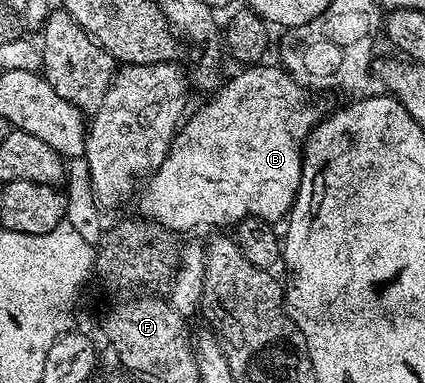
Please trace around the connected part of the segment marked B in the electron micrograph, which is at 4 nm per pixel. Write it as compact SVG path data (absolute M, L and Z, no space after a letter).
M262 63L243 68L246 70L236 74L222 90L219 88L207 105L200 106L195 113L193 110L183 120L160 167L145 178L146 186L137 190L137 212L145 220L160 223L175 235L183 235L201 225L234 227L246 217L277 223L289 214L300 187L302 151L310 130L320 120L320 112L317 103L310 98L311 90L286 70L277 64L258 64Z

